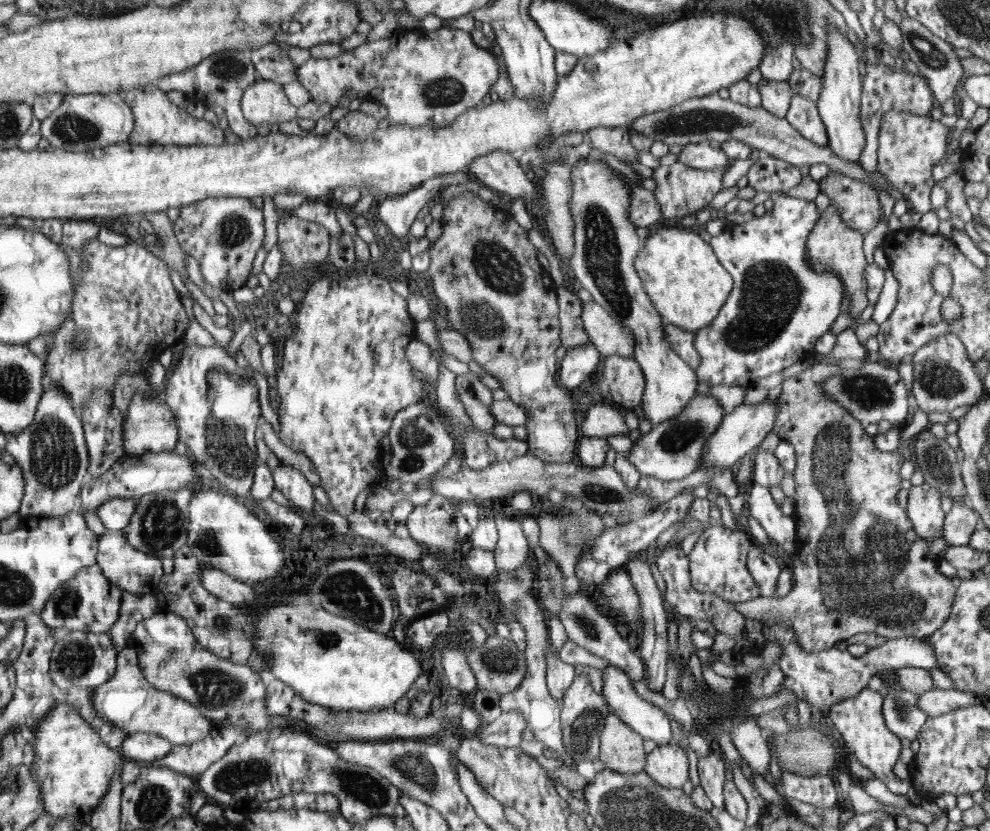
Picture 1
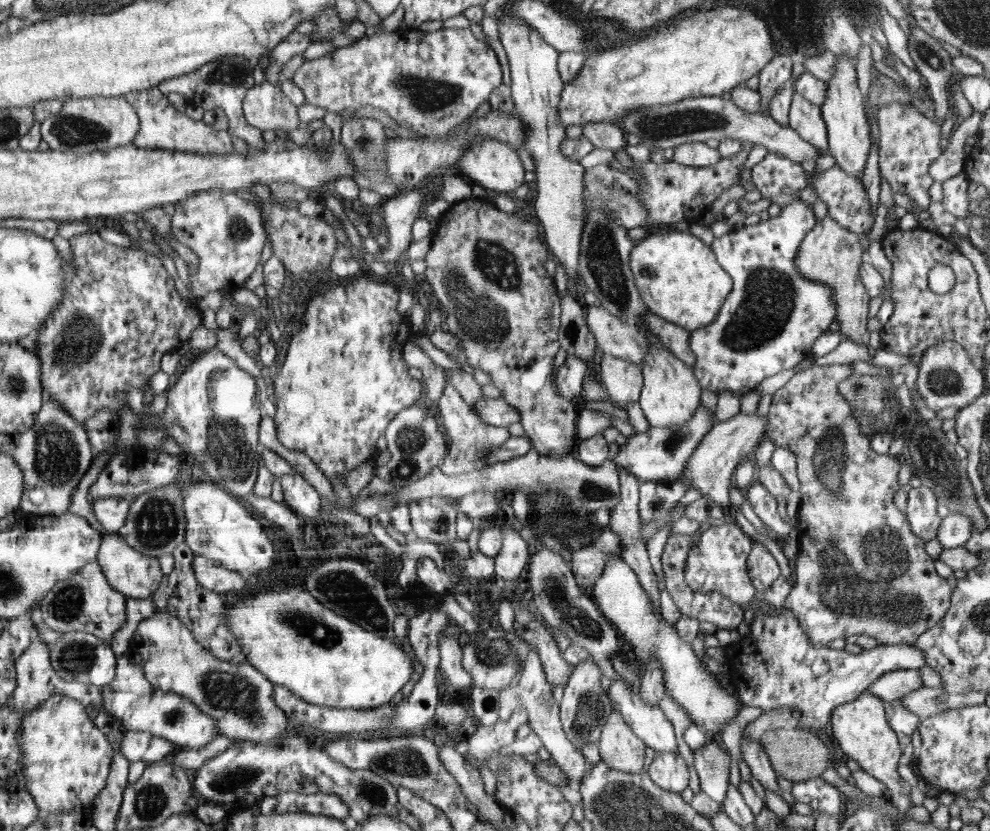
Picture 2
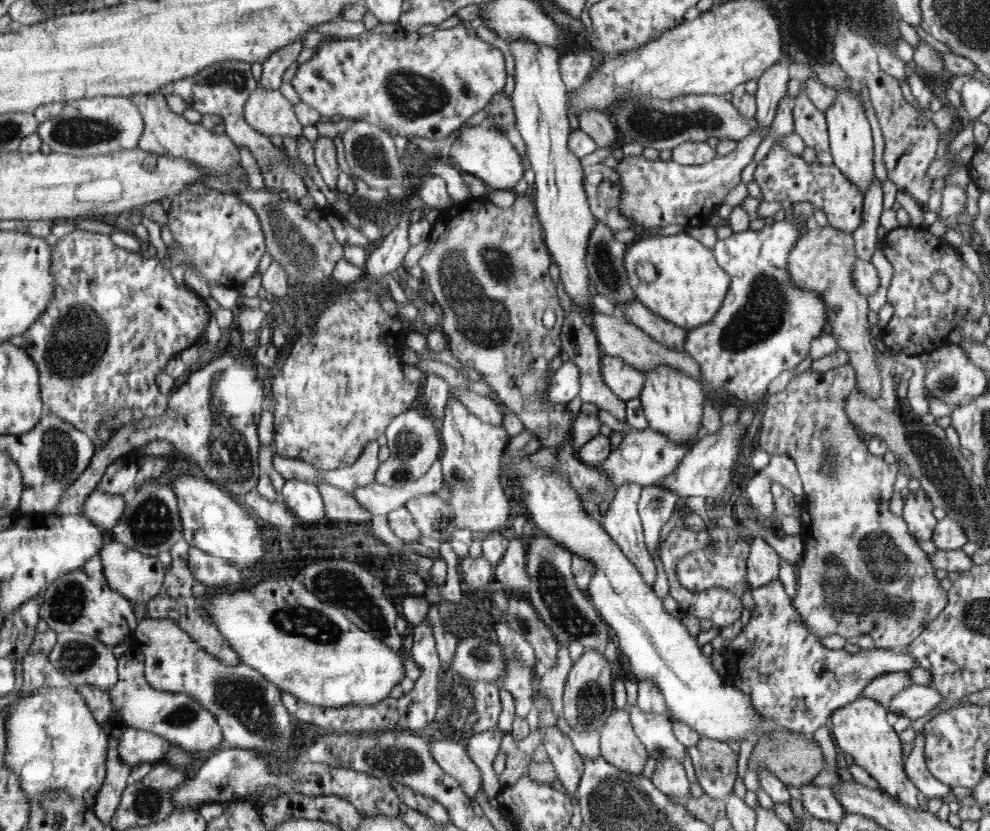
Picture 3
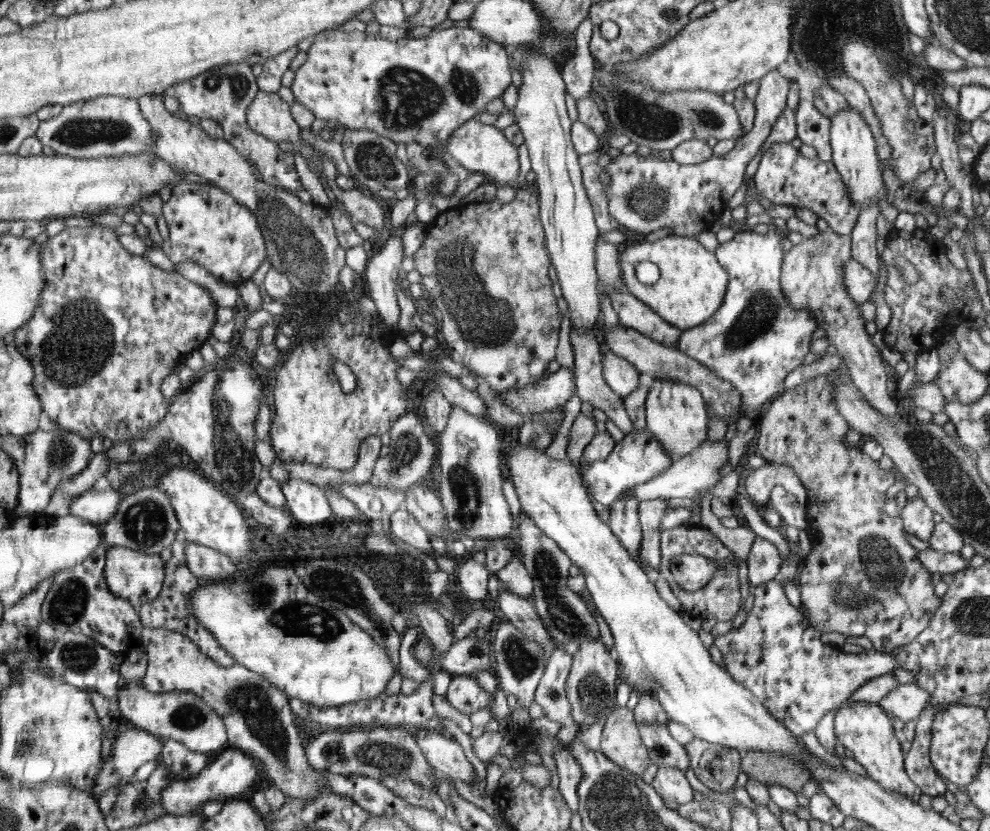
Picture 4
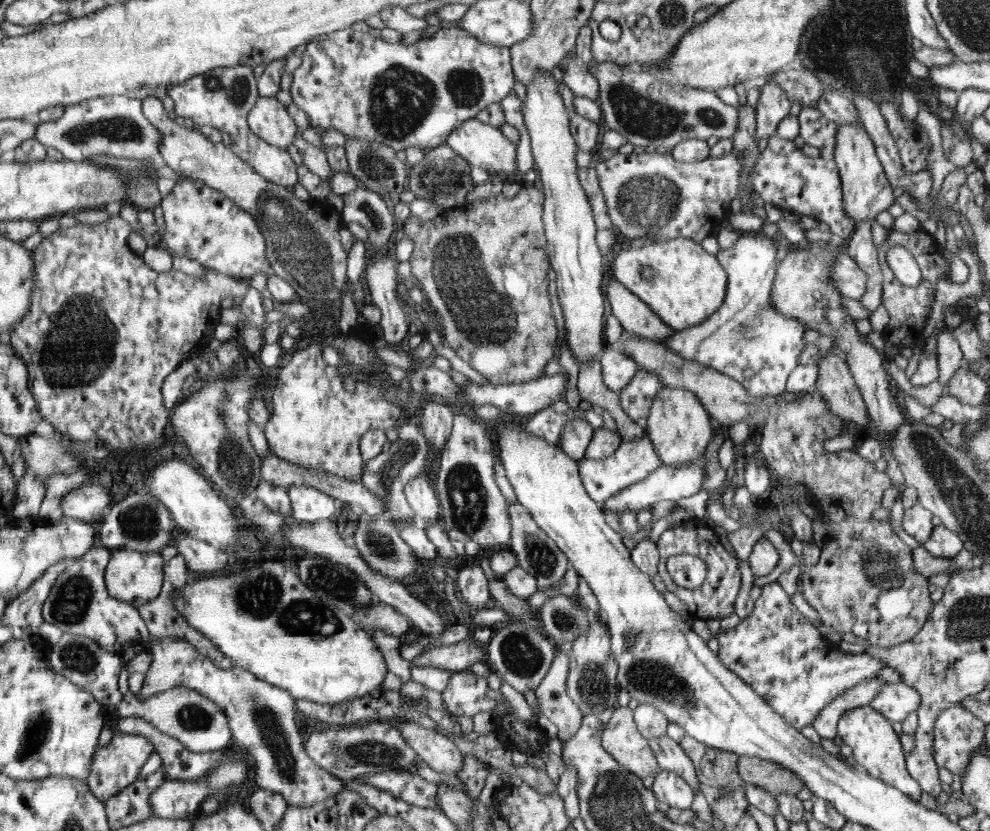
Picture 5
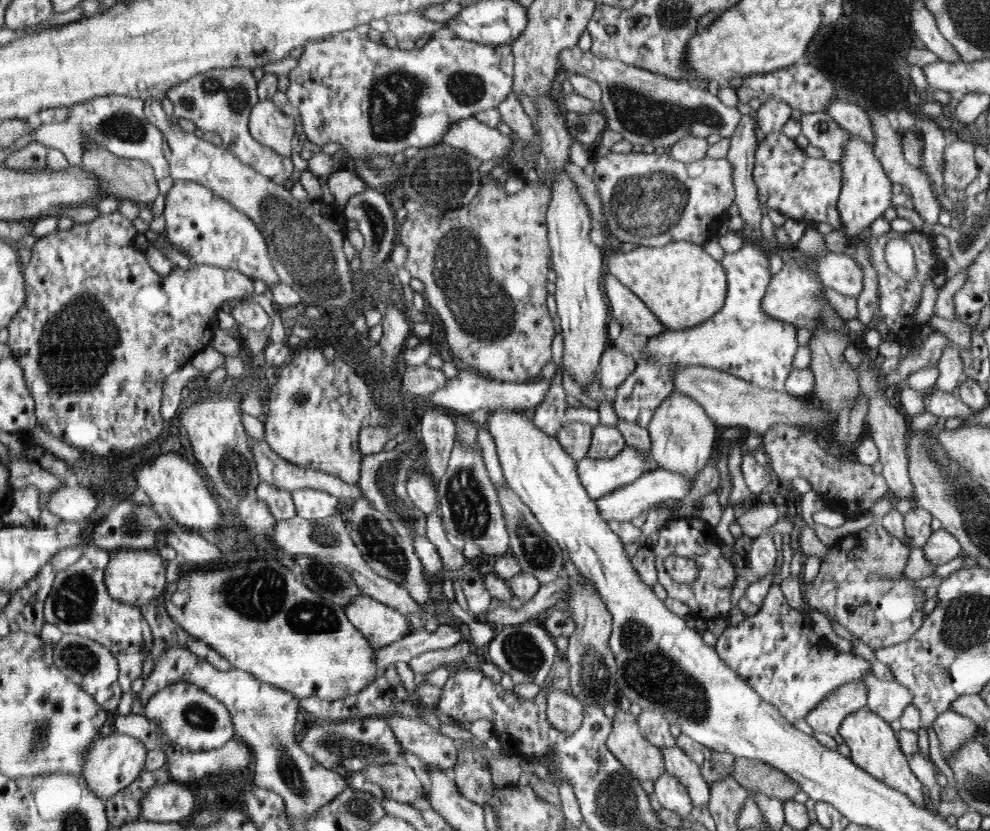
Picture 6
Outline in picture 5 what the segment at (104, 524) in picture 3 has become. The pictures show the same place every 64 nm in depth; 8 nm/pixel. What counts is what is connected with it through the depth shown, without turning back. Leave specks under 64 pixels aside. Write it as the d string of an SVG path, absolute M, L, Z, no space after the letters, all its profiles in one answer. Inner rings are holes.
M82 485L68 492L61 501L63 516L91 522L95 525L102 520L113 503L112 496L101 485Z

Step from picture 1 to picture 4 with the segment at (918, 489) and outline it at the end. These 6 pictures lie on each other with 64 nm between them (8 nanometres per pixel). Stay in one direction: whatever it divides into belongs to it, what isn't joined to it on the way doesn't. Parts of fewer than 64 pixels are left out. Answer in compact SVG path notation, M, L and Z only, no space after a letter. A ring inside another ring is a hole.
M919 495L908 500L900 515L905 532L908 535L924 540L924 542L928 542L935 530L933 514L933 511L926 506Z

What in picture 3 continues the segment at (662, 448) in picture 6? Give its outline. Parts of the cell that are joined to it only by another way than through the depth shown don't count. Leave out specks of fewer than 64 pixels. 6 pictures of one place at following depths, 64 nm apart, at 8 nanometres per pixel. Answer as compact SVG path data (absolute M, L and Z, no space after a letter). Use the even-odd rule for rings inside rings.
M662 366L654 368L643 374L644 388L640 392L640 400L644 405L645 417L648 420L649 429L661 433L670 441L678 445L686 445L694 441L702 428L702 408L704 408L704 392L698 384L686 372L680 372L678 368Z

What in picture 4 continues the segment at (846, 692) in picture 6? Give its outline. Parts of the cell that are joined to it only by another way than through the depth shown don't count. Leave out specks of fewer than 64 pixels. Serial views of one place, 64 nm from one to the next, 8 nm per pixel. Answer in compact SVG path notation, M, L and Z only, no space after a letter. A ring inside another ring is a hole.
M886 673L885 675L870 679L861 687L858 687L858 689L854 691L854 695L850 695L844 703L838 705L838 708L830 710L830 713L826 714L818 722L818 725L815 728L815 733L820 744L827 749L827 752L834 752L836 742L838 742L836 733L834 732L834 722L836 714L842 706L852 702L868 702L868 704L880 702L882 697L888 694L888 691L896 689L898 683L899 682L895 679L893 674Z

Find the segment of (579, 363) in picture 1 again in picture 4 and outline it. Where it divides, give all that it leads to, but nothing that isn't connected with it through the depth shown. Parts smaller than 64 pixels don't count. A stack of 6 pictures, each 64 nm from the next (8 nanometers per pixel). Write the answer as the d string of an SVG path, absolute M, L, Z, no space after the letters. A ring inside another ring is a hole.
M561 367L538 383L532 383L520 389L499 392L500 400L514 412L525 418L562 407L576 393L574 368Z

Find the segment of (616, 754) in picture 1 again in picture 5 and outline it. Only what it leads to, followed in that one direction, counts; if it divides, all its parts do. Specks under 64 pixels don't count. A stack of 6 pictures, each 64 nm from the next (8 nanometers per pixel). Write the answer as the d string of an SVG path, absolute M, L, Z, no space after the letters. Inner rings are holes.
M629 707L613 709L612 718L602 734L602 747L627 770L642 778L662 770L656 753L650 748L649 740L642 736Z

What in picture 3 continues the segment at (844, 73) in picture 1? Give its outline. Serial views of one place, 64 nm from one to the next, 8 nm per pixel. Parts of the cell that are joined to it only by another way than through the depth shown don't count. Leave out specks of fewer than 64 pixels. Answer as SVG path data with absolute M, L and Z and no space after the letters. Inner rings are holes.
M836 89L837 100L825 112L826 124L829 134L830 150L833 156L833 165L860 188L863 194L870 188L874 180L874 142L870 123L864 114L864 108L858 103L857 97L849 90Z

